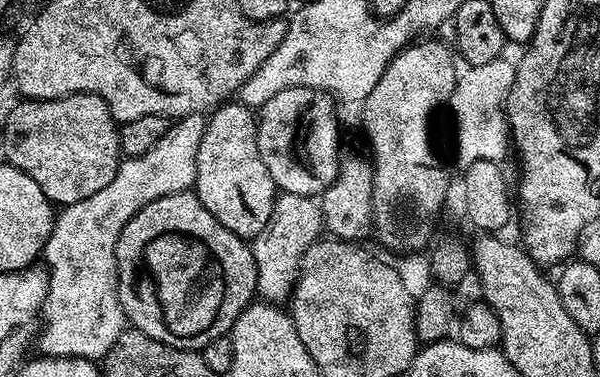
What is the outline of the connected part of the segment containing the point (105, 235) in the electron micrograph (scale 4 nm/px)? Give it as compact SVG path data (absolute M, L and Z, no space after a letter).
M203 114L183 115L169 126L168 132L150 149L150 153L142 153L136 159L125 158L116 171L114 181L110 185L98 189L91 197L77 203L67 204L64 211L55 216L52 224L52 235L46 241L43 262L48 270L48 296L42 308L42 322L38 327L39 354L44 357L74 357L100 361L108 354L108 350L118 341L118 337L126 330L124 310L120 304L118 276L116 274L116 246L122 229L150 201L158 197L166 197L174 193L192 191L196 185L198 173L198 145L202 141L204 124Z

